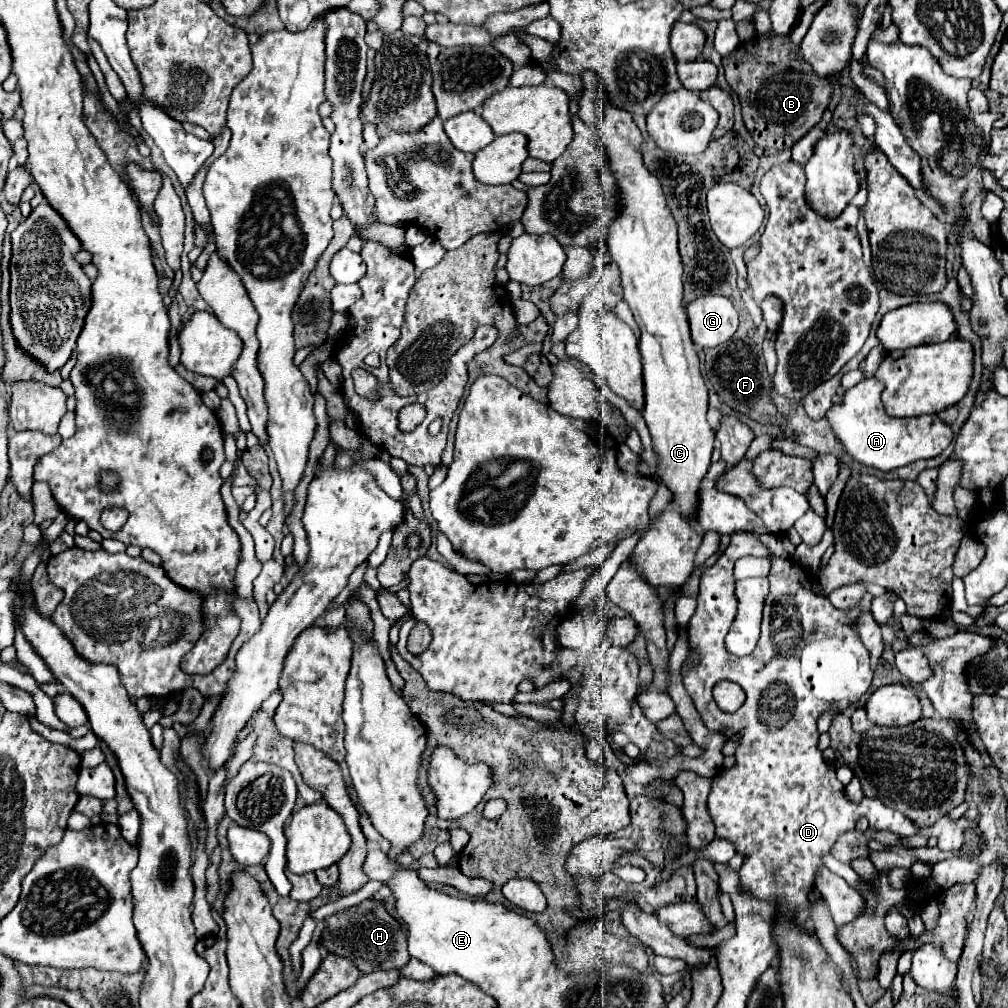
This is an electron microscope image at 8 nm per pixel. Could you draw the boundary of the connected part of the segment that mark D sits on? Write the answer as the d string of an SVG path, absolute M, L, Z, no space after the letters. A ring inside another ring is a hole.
M744 531L732 533L730 545L726 547L724 555L700 579L698 607L688 623L690 643L700 655L700 665L694 669L682 669L684 687L692 697L694 707L700 713L704 725L710 729L718 729L728 739L740 735L740 745L736 747L734 753L736 767L722 769L712 779L712 791L708 795L708 813L716 825L716 837L730 839L736 845L736 851L746 855L738 871L742 885L748 887L748 891L754 897L774 903L784 913L804 907L804 903L808 901L808 891L814 885L814 873L818 867L822 867L822 855L830 853L832 845L842 833L854 829L858 817L866 817L874 829L890 829L906 837L916 833L926 837L938 837L938 847L942 851L964 847L966 829L974 829L976 841L982 843L982 831L976 829L978 825L974 821L966 821L966 819L950 821L948 817L942 817L932 829L918 829L900 811L888 809L878 799L862 799L862 803L858 805L852 805L848 801L844 793L844 785L836 779L834 767L830 767L824 761L822 751L818 749L820 733L816 729L816 721L822 713L834 707L834 701L852 701L854 705L870 689L872 671L870 671L868 651L864 649L854 625L862 615L870 613L870 603L874 595L866 593L856 607L840 611L830 605L828 597L822 597L812 591L812 573L802 569L804 567L798 565L794 559L774 557L770 549L762 545L752 533L744 533ZM746 555L770 557L770 573L768 573L770 591L762 611L762 633L756 649L746 657L736 657L728 653L728 649L724 647L724 637L730 631L730 625L738 609L738 601L734 595L736 581L732 569L734 563ZM722 679L738 683L746 693L746 701L734 713L722 711L712 699L712 689Z

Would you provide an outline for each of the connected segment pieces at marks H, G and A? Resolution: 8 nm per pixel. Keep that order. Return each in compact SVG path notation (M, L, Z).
M374 897L326 917L324 929L320 933L320 945L328 953L350 959L362 973L372 973L378 969L402 969L402 965L410 959L402 925L392 915L388 915L384 903L376 901Z
M706 295L686 305L692 341L702 349L712 349L728 341L738 327L738 313L730 299L722 295Z
M876 377L864 379L852 389L844 393L844 403L834 405L828 411L828 421L840 439L844 451L866 467L874 467L880 471L892 471L914 463L918 459L932 459L940 455L952 443L952 429L938 415L918 415L910 419L896 419L886 415L884 405L880 401L880 393L884 391L884 383Z

